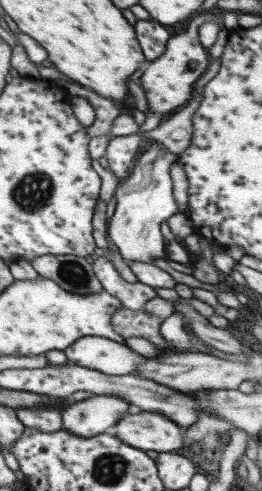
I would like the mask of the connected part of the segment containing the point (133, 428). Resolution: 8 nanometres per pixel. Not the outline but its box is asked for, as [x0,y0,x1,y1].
[110,412,183,453]

